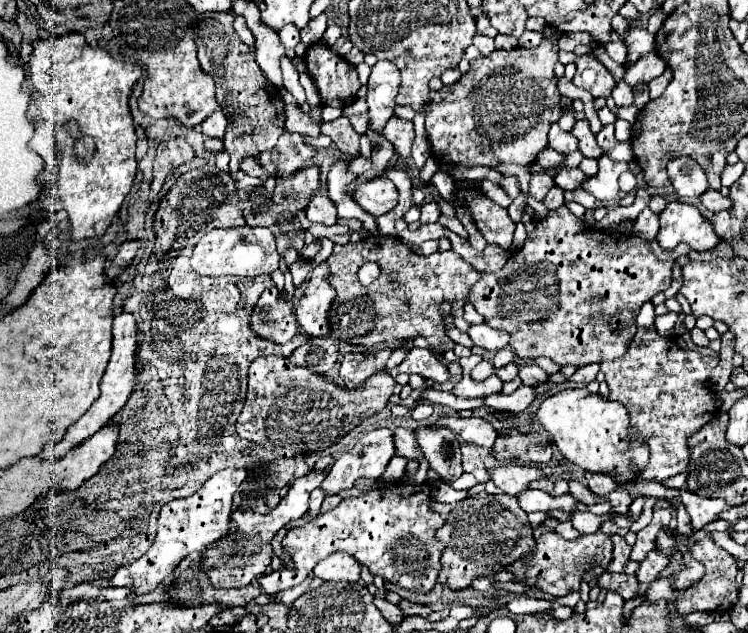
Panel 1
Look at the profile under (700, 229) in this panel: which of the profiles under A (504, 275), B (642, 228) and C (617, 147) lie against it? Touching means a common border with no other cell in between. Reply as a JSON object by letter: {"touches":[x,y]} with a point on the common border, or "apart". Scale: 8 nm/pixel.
{"A":{"touches":[674,247]},"B":{"touches":[659,226]},"C":"apart"}

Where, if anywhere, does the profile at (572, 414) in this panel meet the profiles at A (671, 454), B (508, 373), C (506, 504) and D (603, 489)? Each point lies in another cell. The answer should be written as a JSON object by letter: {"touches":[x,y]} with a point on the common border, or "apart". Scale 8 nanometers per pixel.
{"A":{"touches":[648,454]},"B":"apart","C":"apart","D":{"touches":[599,471]}}

